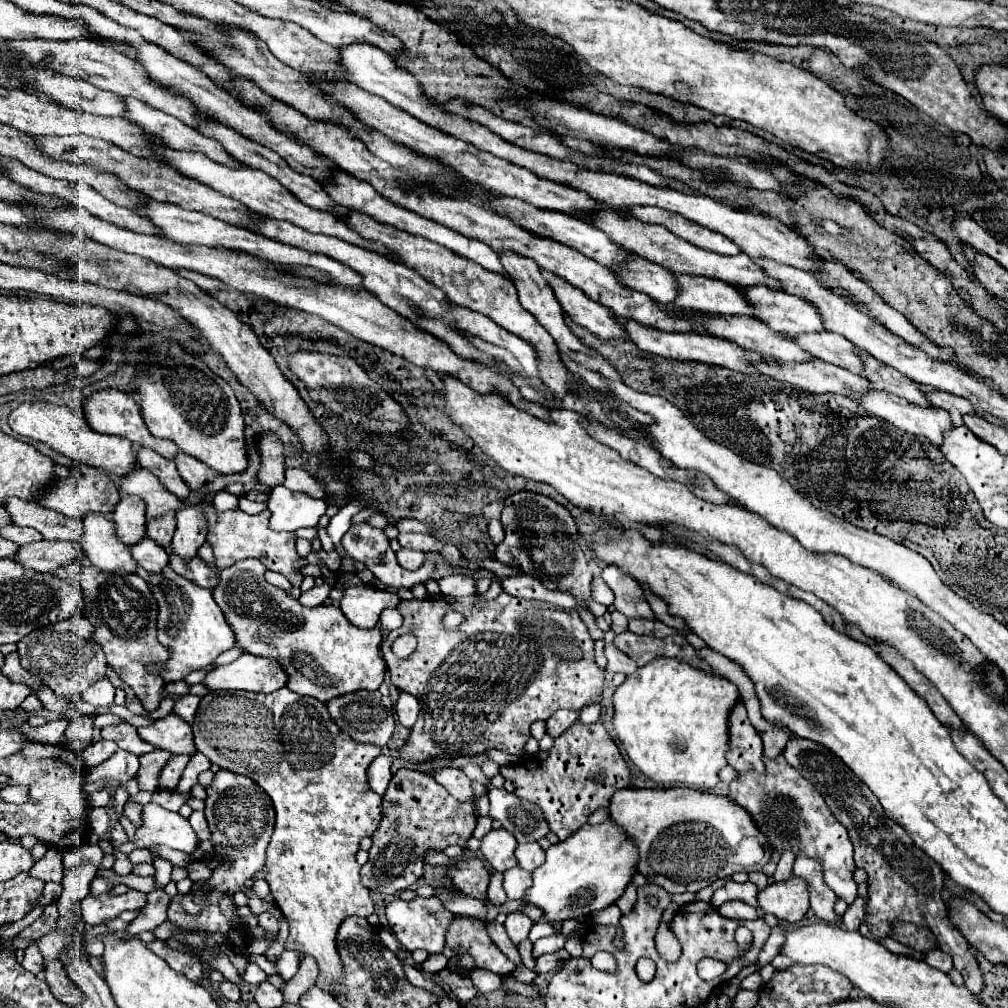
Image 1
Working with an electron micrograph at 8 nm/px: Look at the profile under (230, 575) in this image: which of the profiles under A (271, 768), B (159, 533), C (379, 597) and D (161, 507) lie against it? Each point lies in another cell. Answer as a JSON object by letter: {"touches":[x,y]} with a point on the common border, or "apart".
{"A":{"touches":[305,695]},"B":"apart","C":{"touches":[352,622]},"D":"apart"}

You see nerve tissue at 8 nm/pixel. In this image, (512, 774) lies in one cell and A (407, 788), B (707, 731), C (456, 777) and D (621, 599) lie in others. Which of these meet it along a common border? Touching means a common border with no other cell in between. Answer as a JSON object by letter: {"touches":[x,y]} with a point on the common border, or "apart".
{"A":"apart","B":{"touches":[620,745]},"C":"apart","D":"apart"}

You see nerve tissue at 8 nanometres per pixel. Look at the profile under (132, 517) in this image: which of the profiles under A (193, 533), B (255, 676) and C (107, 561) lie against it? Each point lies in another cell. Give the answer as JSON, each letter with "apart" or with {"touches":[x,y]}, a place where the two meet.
{"A":"apart","B":"apart","C":{"touches":[116,533]}}

